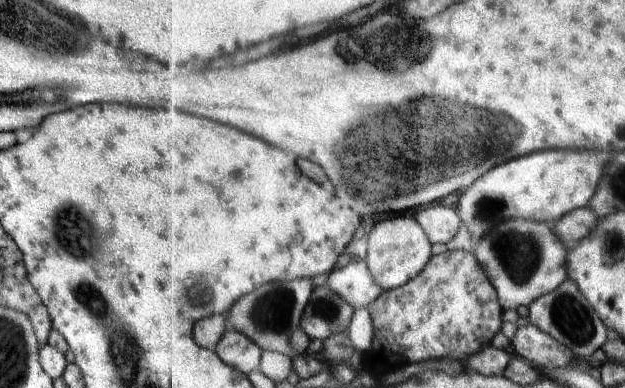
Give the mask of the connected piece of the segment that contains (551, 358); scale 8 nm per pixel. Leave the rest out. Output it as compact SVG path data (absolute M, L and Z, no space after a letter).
M521 326L511 341L515 350L532 364L545 368L567 368L574 352L539 326Z

